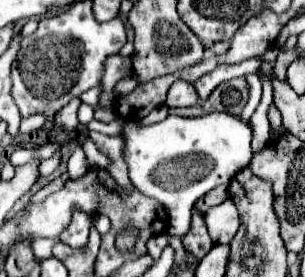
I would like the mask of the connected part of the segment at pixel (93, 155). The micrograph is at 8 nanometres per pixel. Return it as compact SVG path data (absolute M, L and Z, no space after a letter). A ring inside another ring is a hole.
M90 138L86 139L82 144L82 149L91 167L106 169L111 163L109 162L107 156L99 152L94 142Z

